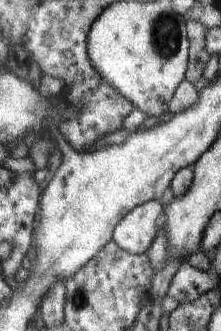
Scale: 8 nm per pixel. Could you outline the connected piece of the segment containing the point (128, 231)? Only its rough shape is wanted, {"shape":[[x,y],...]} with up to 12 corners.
{"shape":[[158,200],[132,208],[112,240],[130,254],[147,253],[163,210]]}

